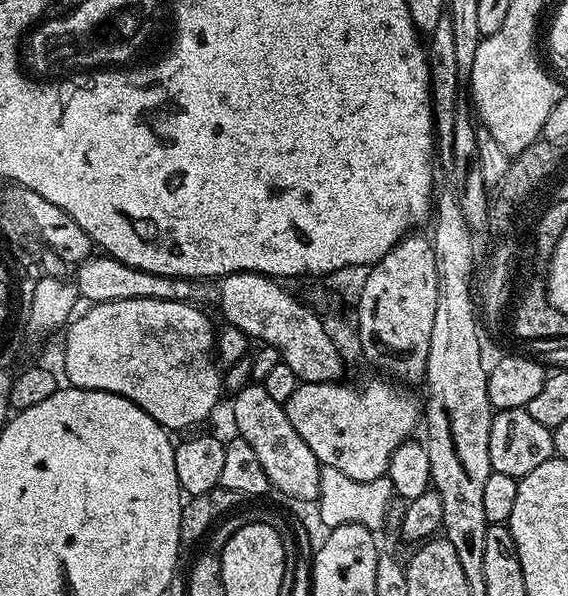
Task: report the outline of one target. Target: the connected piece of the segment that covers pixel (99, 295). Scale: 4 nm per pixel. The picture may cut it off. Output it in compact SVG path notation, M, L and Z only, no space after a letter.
M92 256L78 263L73 270L73 283L78 290L78 297L88 303L108 302L109 300L137 300L152 298L153 300L173 300L174 302L191 302L191 294L199 294L204 283L190 278L170 278L153 272L145 272L141 268L126 266L124 262L110 256Z

